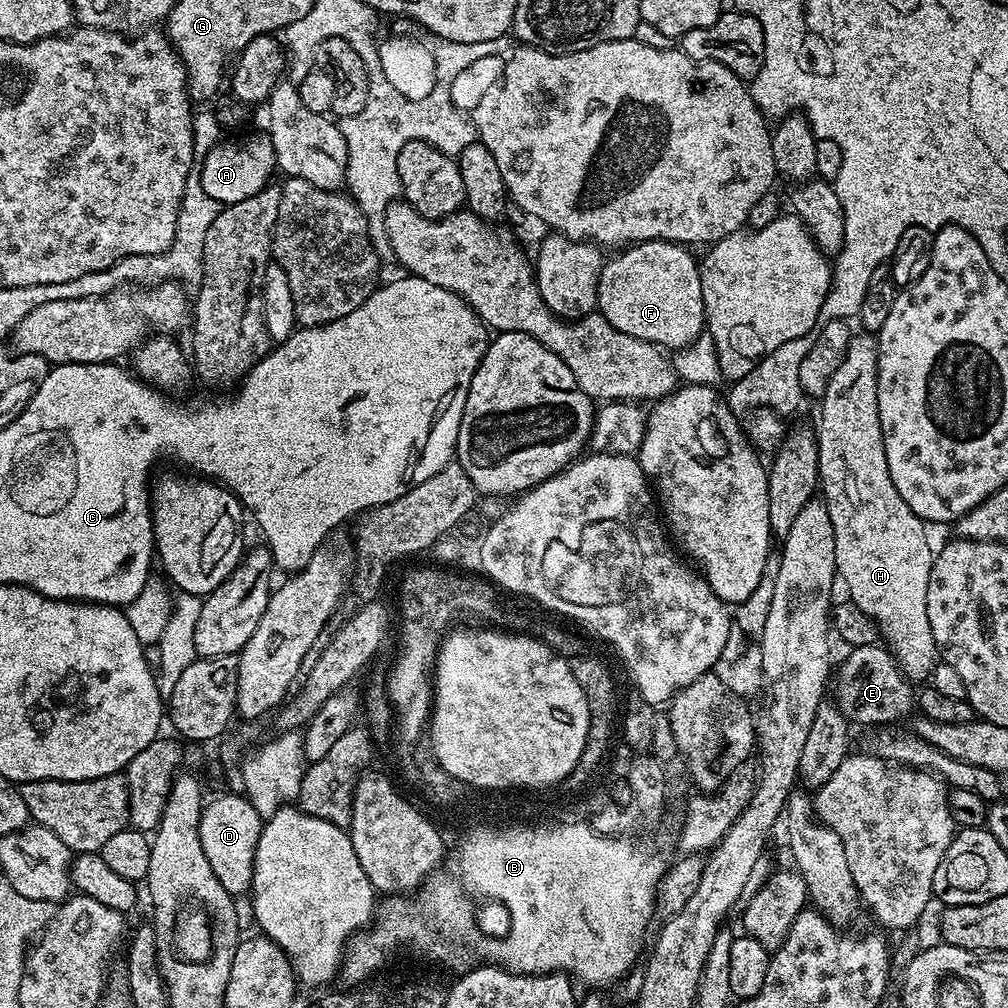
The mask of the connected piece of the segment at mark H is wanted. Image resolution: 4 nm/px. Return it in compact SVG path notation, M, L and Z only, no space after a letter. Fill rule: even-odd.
M853 335L842 366L834 370L834 378L830 378L830 386L826 386L819 401L820 424L816 428L820 467L818 484L834 526L836 574L848 587L847 599L875 620L883 643L909 681L927 681L938 663L934 634L926 614L926 590L930 586L934 548L928 545L929 529L925 521L919 520L914 510L902 502L902 494L898 494L894 478L890 478L890 466L886 466L886 446L878 414L876 353L875 335Z

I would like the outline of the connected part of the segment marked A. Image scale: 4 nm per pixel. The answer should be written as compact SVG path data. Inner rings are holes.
M261 130L247 136L244 142L224 140L212 147L200 166L200 184L210 197L222 206L238 203L265 188L271 181L272 172L276 170L276 158L267 131Z

